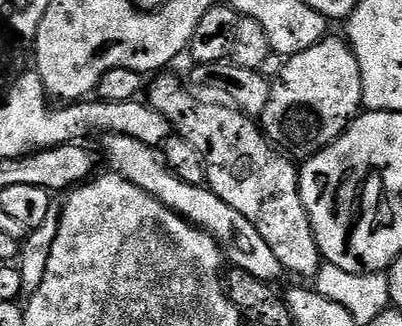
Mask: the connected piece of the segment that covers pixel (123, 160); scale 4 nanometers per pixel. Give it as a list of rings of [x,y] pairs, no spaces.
[[[108,133],[102,136],[103,151],[109,158],[108,165],[114,173],[127,178],[153,198],[159,199],[169,209],[174,209],[185,220],[192,222],[211,233],[224,251],[228,262],[236,269],[247,271],[257,279],[273,283],[275,279],[284,278],[285,272],[271,247],[264,242],[263,235],[255,230],[247,217],[219,199],[206,186],[185,184],[166,167],[160,154],[141,140],[131,139],[121,133]]]

